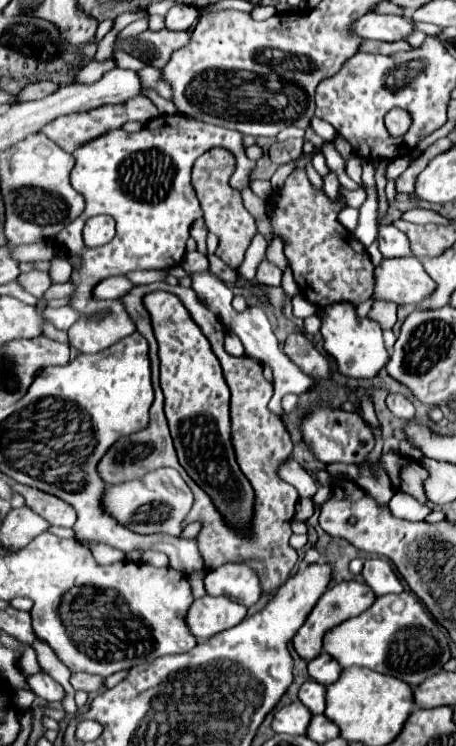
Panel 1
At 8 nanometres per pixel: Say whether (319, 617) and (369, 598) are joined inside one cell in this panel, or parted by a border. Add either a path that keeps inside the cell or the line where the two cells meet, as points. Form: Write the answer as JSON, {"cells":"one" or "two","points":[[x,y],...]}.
{"cells":"one","points":[[344,612]]}

